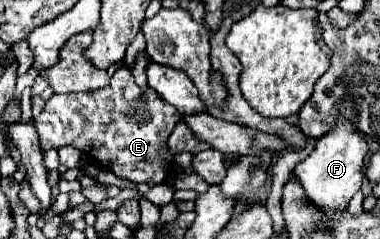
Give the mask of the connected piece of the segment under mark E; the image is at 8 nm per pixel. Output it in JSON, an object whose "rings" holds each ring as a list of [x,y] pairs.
{"rings":[[[121,67],[103,89],[75,95],[53,95],[45,101],[45,109],[33,119],[33,125],[45,151],[51,147],[73,145],[117,177],[153,187],[163,183],[173,169],[167,137],[179,121],[181,115],[175,107],[161,107],[159,93],[153,89],[139,89],[131,71]]]}

